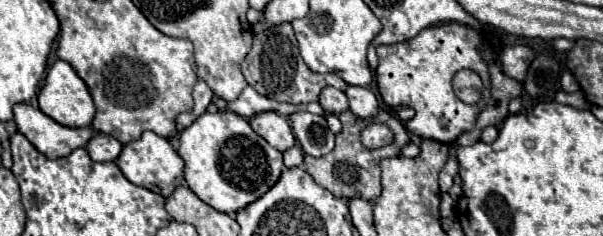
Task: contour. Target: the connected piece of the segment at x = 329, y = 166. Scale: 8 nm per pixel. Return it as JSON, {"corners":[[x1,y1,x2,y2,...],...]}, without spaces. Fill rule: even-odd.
{"corners":[[381,110,377,116,373,118,357,118,353,112,343,112,339,114,339,120,343,124,343,130,337,134,337,146,333,148,333,152,329,152,329,156,321,156,317,160,313,160,313,156,305,154,305,170,313,176,313,180,327,188,331,194,335,194,337,198,355,198,355,196,361,196,361,198,367,198,369,202,375,202,381,194,381,188,379,188,379,164,383,158,391,158,391,156,399,156,399,150,403,144,409,142,409,134,405,130,405,124,395,116,391,114,389,110],[371,124,385,124,393,130,393,142,387,144,387,146,381,146,381,148,375,148,375,150,369,150,363,146,361,142,361,132,371,126]]}

